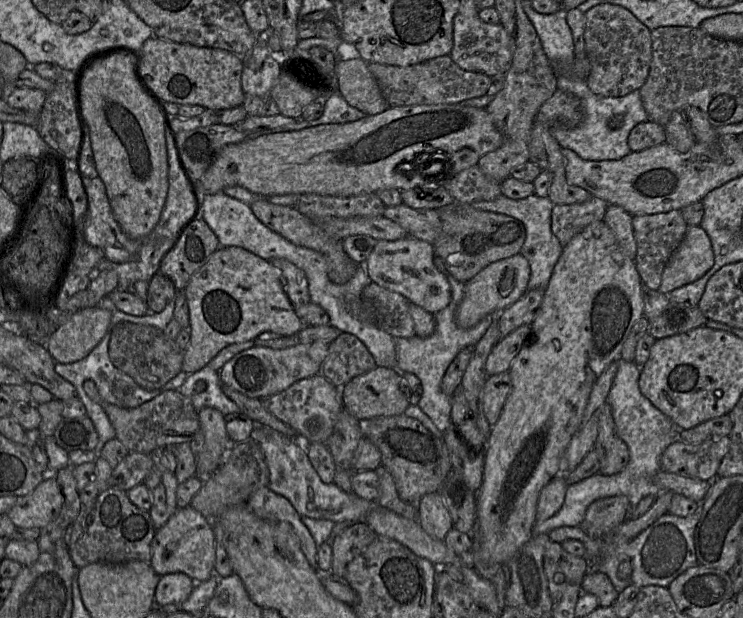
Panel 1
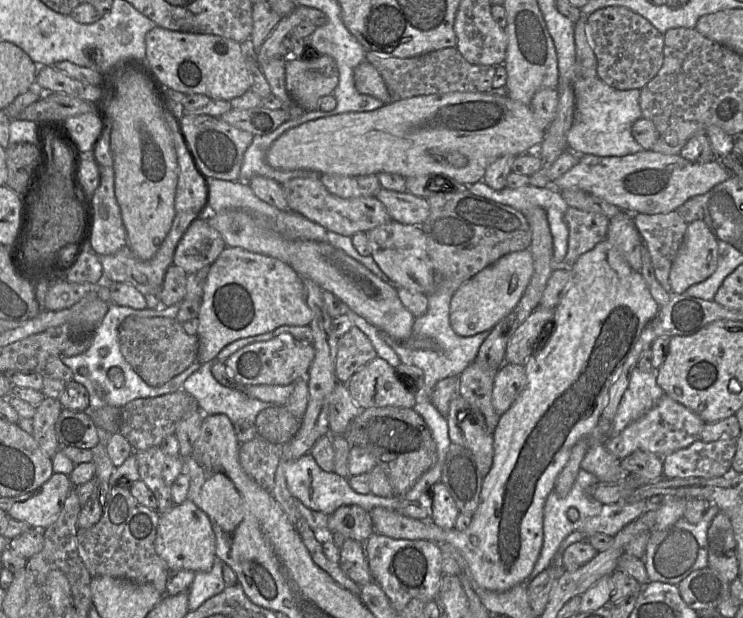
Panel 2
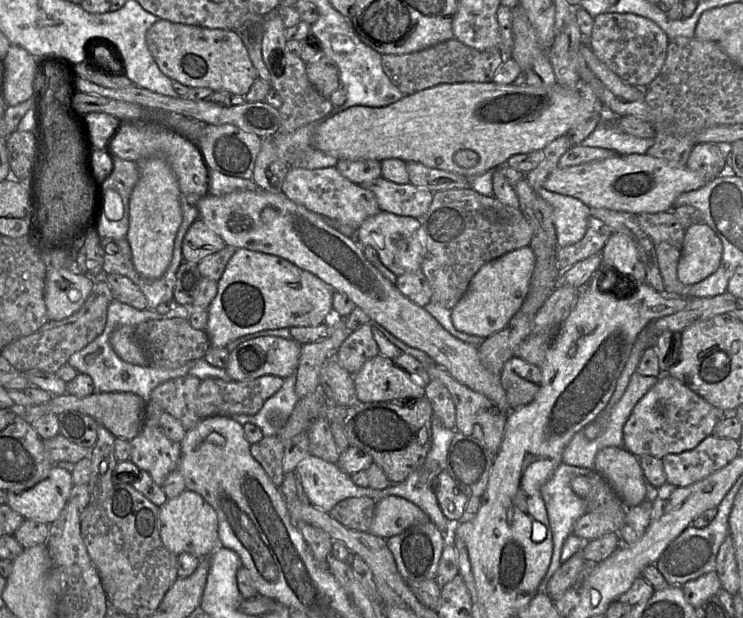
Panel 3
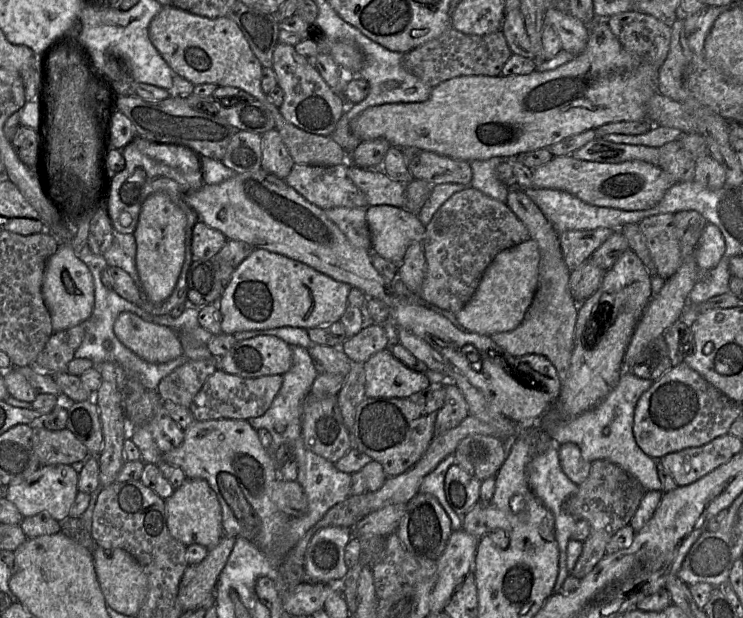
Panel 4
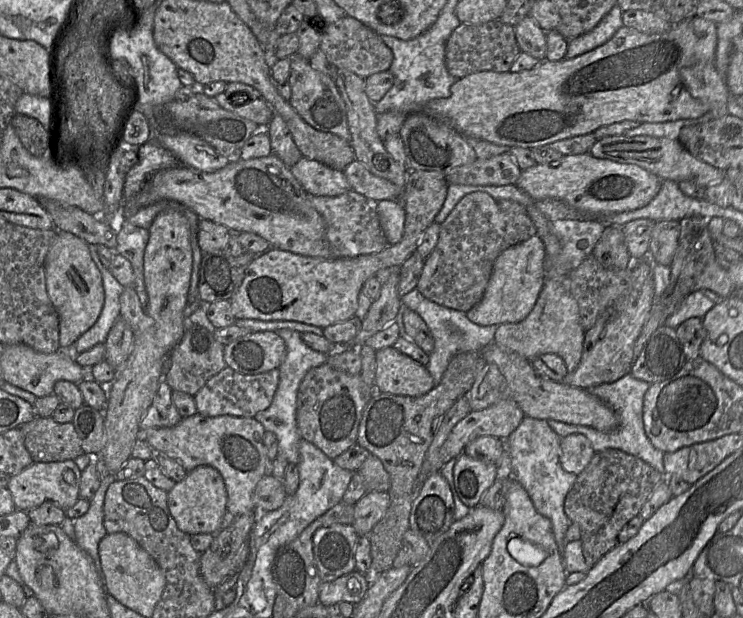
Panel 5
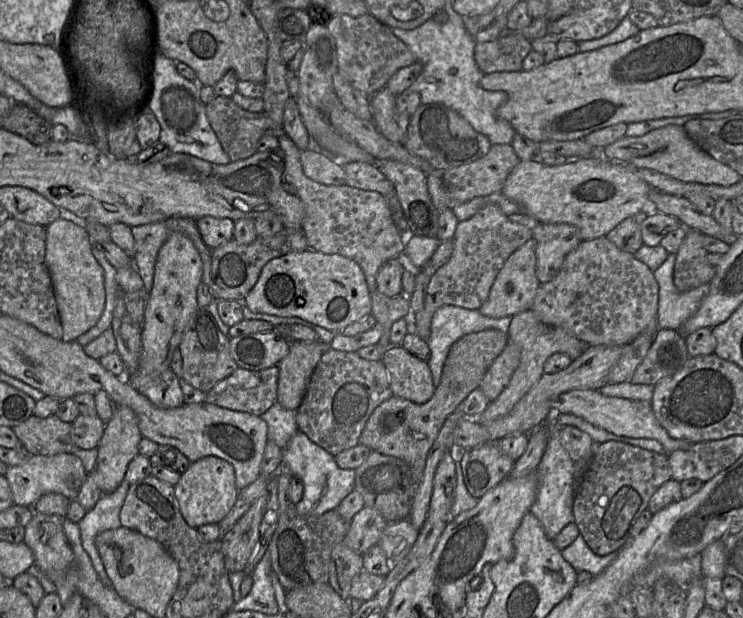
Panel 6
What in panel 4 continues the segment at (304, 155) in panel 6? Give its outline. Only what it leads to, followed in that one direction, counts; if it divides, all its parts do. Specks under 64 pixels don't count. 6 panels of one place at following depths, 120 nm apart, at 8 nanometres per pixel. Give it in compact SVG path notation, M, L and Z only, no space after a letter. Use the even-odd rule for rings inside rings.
M348 162L334 166L294 164L286 183L323 210L335 207L368 207L363 192L347 175Z

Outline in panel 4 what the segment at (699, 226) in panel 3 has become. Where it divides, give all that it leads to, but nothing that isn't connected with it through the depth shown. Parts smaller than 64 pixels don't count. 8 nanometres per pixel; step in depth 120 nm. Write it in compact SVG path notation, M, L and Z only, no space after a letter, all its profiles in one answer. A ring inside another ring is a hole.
M707 223L699 238L694 257L702 271L709 271L721 260L725 252L725 240L720 229Z

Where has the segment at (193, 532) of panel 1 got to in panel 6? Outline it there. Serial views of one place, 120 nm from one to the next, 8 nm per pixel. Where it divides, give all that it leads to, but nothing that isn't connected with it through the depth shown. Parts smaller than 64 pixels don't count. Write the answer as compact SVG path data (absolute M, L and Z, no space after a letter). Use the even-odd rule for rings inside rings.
M205 456L192 462L174 485L175 497L186 523L192 528L204 524L218 524L234 506L239 489L232 464L217 456Z

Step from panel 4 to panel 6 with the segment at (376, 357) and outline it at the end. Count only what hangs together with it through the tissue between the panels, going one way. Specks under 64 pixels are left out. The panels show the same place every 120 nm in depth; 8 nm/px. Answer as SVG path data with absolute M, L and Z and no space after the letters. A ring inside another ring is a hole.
M390 345L382 357L393 395L425 403L435 391L428 362L399 345Z

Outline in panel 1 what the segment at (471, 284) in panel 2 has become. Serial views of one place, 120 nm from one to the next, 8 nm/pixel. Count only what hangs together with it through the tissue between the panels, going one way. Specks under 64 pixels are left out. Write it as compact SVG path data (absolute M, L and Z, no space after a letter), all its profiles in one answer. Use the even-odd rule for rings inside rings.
M521 254L491 263L465 283L464 294L455 312L455 322L460 328L470 329L488 315L497 315L519 300L528 288L531 269Z

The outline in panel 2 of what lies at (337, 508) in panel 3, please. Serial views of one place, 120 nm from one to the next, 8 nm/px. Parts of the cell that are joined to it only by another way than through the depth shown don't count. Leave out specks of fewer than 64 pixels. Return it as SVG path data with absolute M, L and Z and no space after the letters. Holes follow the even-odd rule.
M343 505L328 516L328 532L339 548L344 537L364 543L374 533L371 514L358 505Z

